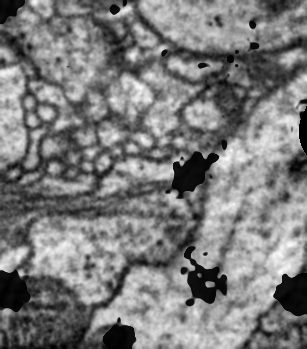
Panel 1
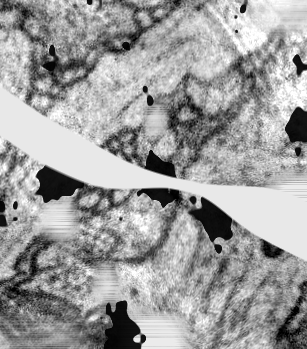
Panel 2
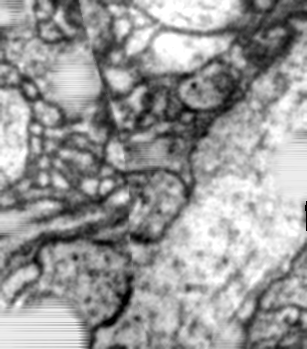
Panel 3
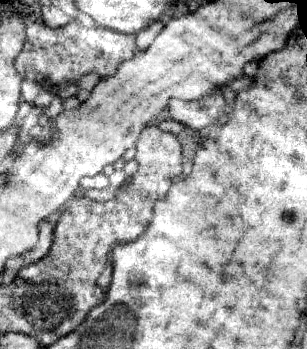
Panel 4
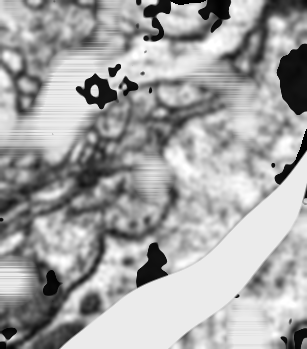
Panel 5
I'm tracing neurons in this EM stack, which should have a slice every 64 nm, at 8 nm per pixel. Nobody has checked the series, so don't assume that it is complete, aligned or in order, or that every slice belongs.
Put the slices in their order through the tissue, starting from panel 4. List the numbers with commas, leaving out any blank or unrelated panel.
4, 2, 5, 3, 1

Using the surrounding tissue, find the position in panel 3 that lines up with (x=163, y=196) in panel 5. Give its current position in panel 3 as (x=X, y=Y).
(x=177, y=192)

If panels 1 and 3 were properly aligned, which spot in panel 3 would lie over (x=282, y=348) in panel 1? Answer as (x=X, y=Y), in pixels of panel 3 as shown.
(x=278, y=327)

